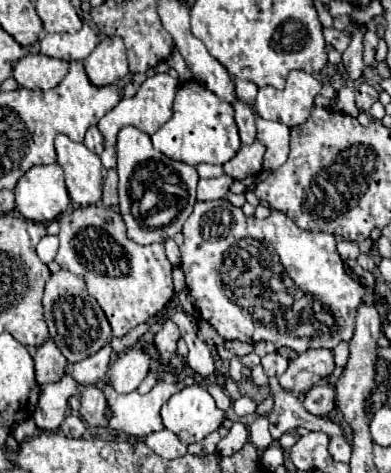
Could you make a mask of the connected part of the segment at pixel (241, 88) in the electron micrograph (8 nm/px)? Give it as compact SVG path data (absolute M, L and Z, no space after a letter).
M232 77L232 83L234 83L236 97L238 97L240 101L244 101L248 107L254 107L258 87L256 87L252 81L246 81L246 79L240 79L240 77Z

